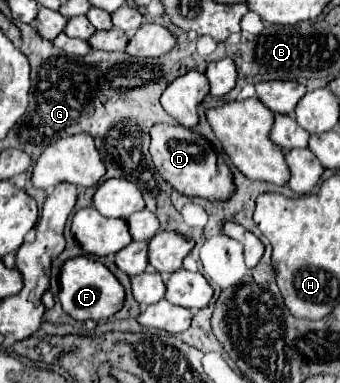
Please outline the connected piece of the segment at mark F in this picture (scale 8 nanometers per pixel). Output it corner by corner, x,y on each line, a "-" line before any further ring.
76,256
62,264
60,270
60,294
58,300
62,310
74,320
106,320
114,316
124,304
124,288
116,276
100,262
88,256

